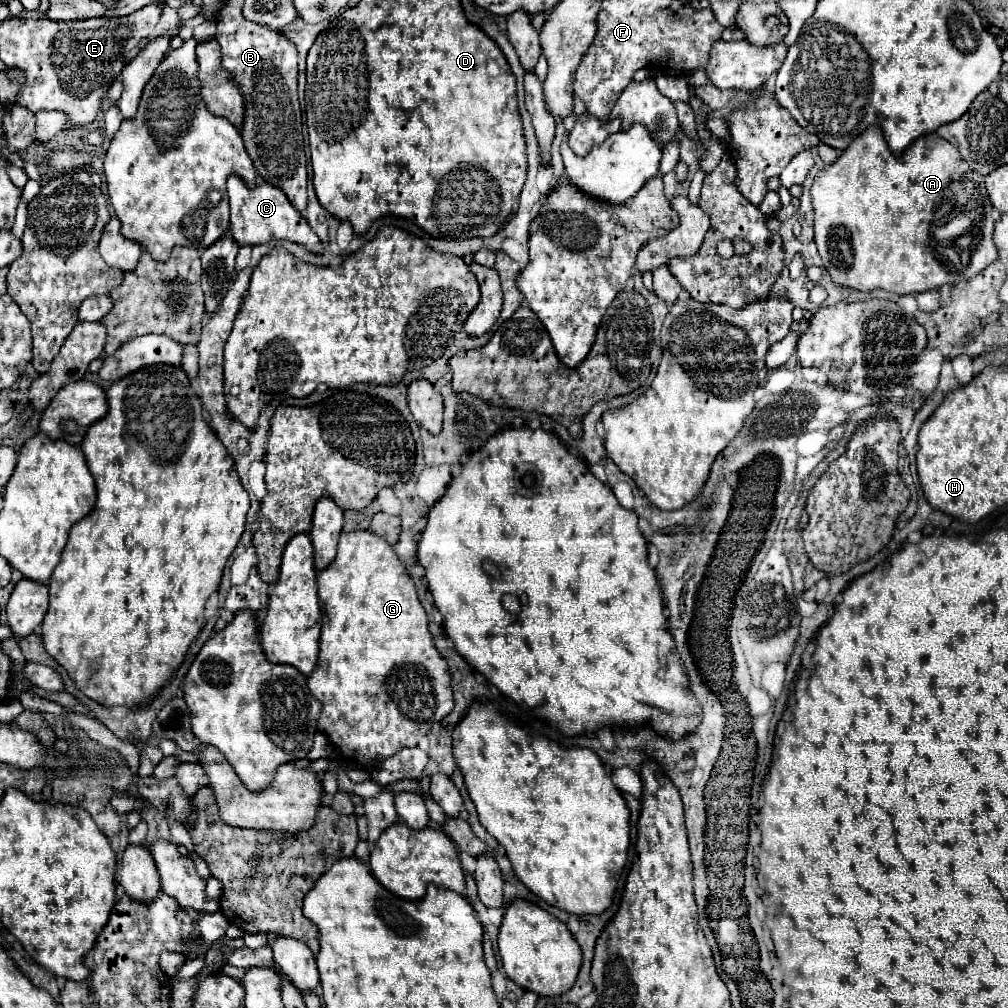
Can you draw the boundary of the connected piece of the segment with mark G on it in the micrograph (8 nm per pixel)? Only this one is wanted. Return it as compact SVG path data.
M368 530L344 532L340 536L336 560L326 570L318 572L318 596L324 610L320 658L316 670L308 678L312 696L322 702L318 730L328 734L340 758L350 766L378 766L402 748L418 746L432 724L442 722L442 718L452 712L454 698L448 664L434 646L426 610L418 600L416 586L406 566L384 538Z

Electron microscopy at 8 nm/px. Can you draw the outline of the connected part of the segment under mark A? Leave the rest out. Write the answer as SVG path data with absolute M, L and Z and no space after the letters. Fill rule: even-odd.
M870 126L832 164L826 166L810 190L814 208L814 242L824 270L840 288L872 292L882 288L894 294L918 294L944 284L962 284L996 262L998 250L992 240L992 204L984 176L972 172L960 158L958 148L936 134L918 138L900 158L888 148L882 130Z

